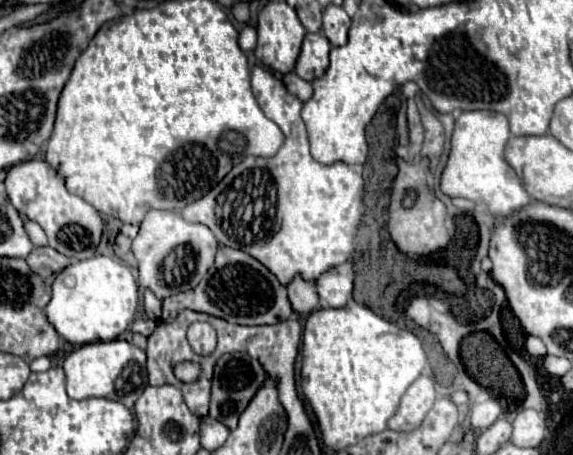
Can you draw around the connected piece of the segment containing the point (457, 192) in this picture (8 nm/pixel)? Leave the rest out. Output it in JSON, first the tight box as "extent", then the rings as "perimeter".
{"extent":[441,111,531,217],"perimeter":[[[463,111],[455,119],[449,159],[441,173],[441,191],[449,197],[465,197],[475,203],[485,203],[495,217],[511,215],[515,209],[527,205],[531,197],[527,195],[517,173],[503,157],[509,137],[511,133],[503,113]]]}

